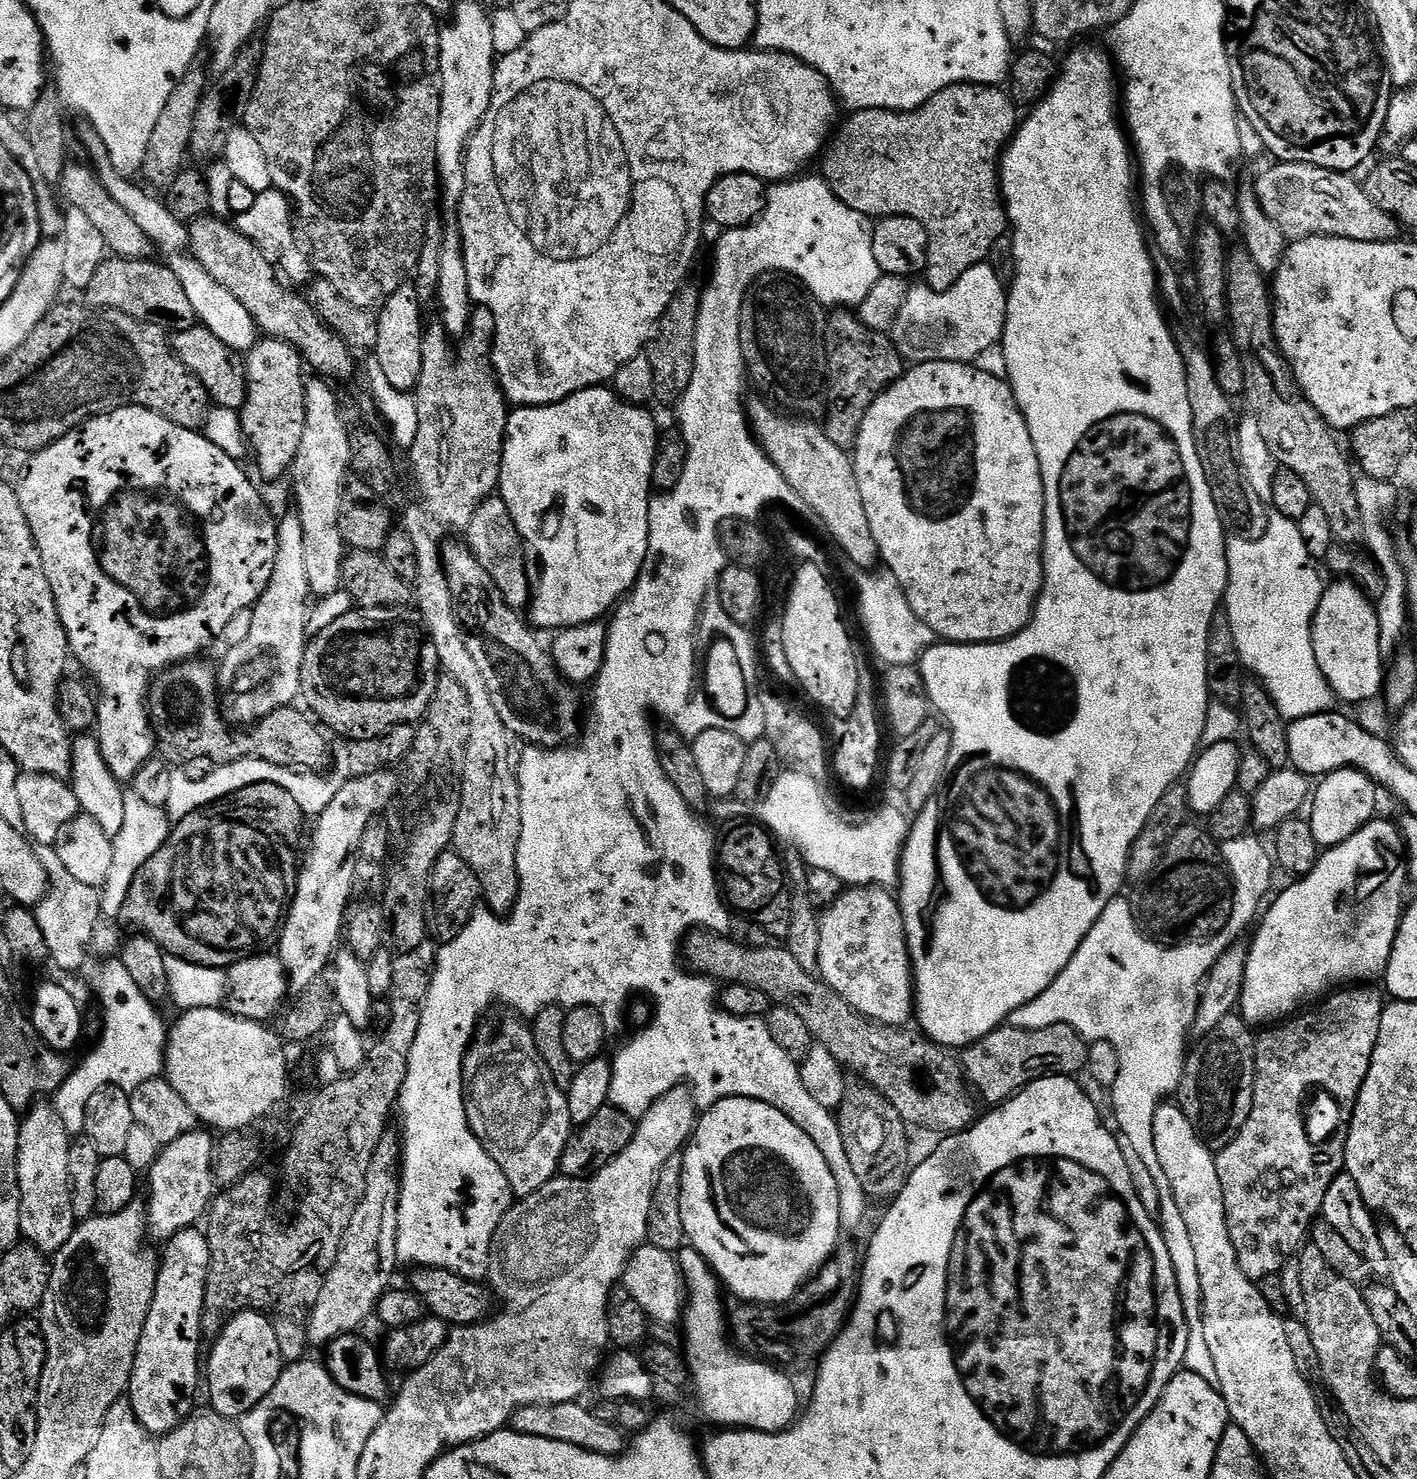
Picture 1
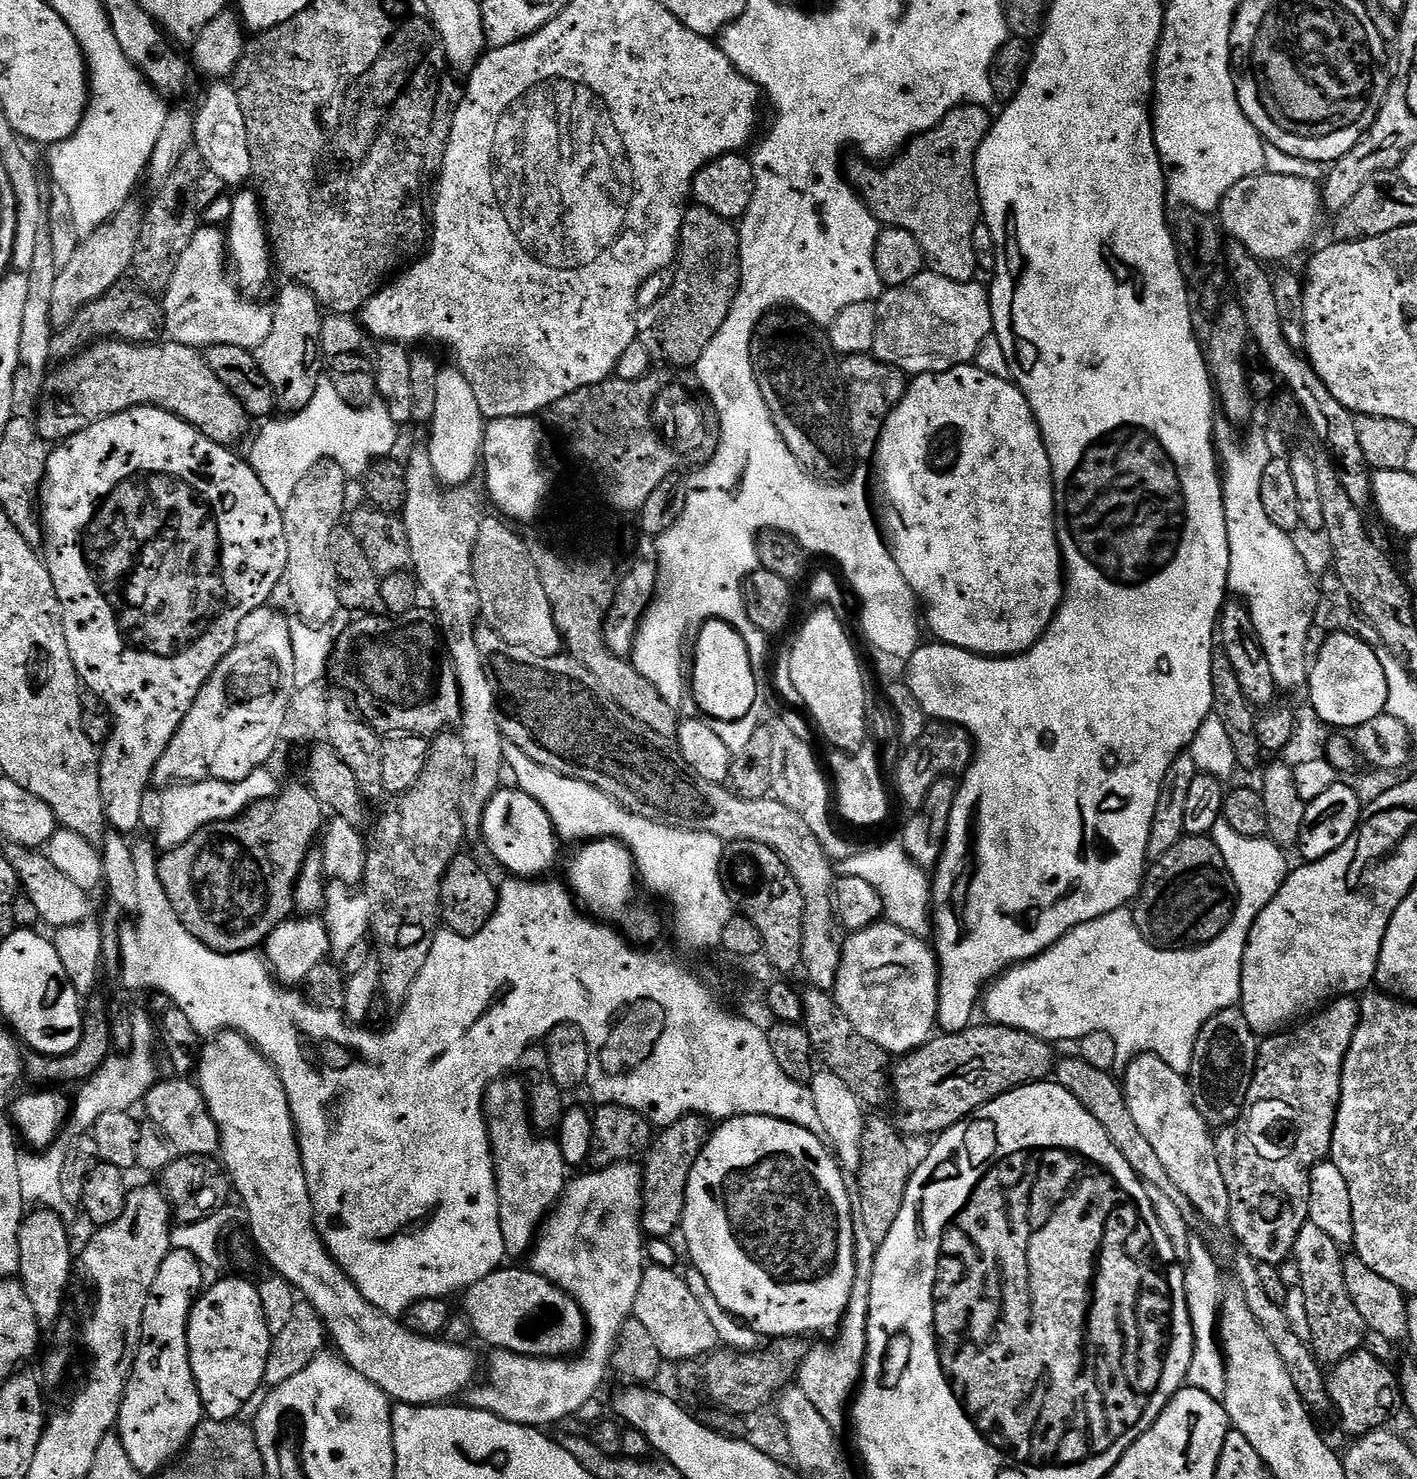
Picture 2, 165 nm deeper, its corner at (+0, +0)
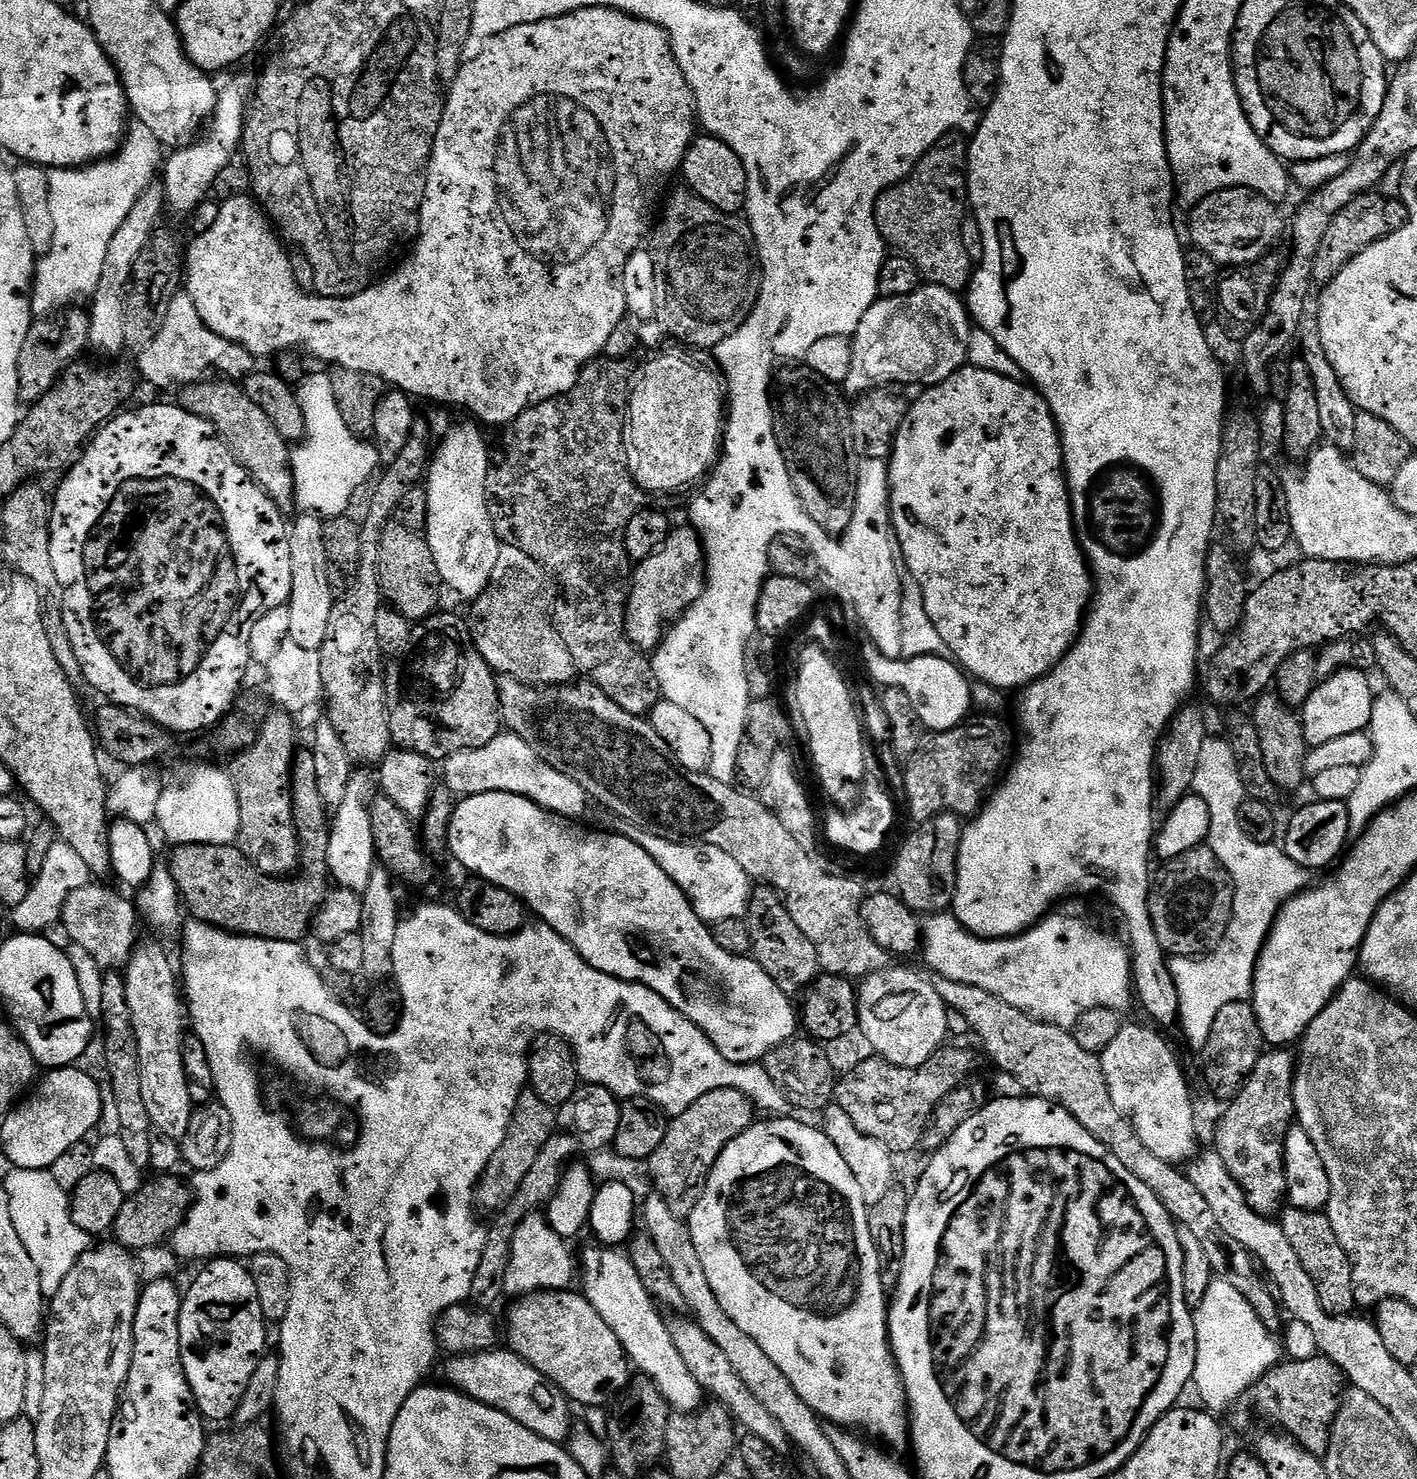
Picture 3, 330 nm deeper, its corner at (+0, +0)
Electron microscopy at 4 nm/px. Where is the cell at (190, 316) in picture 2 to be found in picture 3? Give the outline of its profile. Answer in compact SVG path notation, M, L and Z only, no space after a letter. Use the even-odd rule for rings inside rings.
M178 294L170 302L170 310L166 310L166 322L162 322L162 330L158 330L158 338L154 338L154 342L150 342L150 346L139 353L138 360L140 360L140 364L138 363L139 375L143 379L145 376L156 388L168 388L171 384L176 384L175 386L198 384L209 378L227 378L232 382L240 382L258 364L257 357L247 352L242 345L214 334L214 330L210 330L206 326L206 322L202 322L194 302L186 294Z

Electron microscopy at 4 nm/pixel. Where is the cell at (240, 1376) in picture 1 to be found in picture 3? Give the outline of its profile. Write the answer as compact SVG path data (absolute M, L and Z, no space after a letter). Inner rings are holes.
M212 1258L203 1265L204 1272L196 1276L196 1281L183 1293L180 1301L180 1361L186 1374L186 1382L190 1386L192 1396L196 1399L196 1408L205 1421L229 1420L235 1417L238 1402L242 1402L242 1394L246 1394L246 1386L250 1386L250 1378L254 1378L254 1370L265 1355L264 1347L268 1344L269 1325L262 1314L262 1306L258 1306L258 1289L254 1286L254 1278L247 1267L244 1268L236 1260L220 1260Z

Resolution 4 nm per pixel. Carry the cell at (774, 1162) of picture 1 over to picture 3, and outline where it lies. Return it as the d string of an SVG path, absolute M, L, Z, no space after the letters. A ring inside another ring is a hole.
M764 1118L761 1124L760 1121L753 1123L751 1128L738 1134L738 1138L734 1138L734 1142L726 1146L726 1150L722 1150L698 1198L698 1206L694 1206L687 1218L690 1238L694 1238L698 1258L702 1258L702 1270L706 1270L710 1290L714 1290L722 1310L726 1310L738 1330L750 1334L750 1338L754 1338L754 1342L758 1342L758 1346L766 1350L770 1362L774 1362L774 1366L778 1366L782 1374L786 1374L794 1390L798 1390L798 1398L802 1398L802 1402L806 1402L806 1406L810 1406L810 1410L814 1410L821 1421L838 1424L849 1430L863 1430L869 1437L877 1436L872 1438L892 1450L907 1449L910 1444L908 1397L904 1395L904 1382L900 1378L900 1370L896 1367L892 1346L888 1342L890 1300L882 1286L880 1255L874 1246L874 1238L868 1225L870 1205L862 1198L862 1186L858 1186L854 1174L850 1174L850 1166L846 1166L842 1154L838 1154L838 1146L830 1142L826 1133L819 1127L811 1128L800 1120L784 1119L788 1118Z

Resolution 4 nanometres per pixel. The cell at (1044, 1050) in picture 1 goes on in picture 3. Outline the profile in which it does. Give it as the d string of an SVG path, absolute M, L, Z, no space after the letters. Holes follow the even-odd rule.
M945 1046L935 1052L927 1062L917 1068L899 1068L879 1058L860 1060L848 1073L839 1077L834 1097L835 1107L846 1110L854 1126L862 1130L870 1138L882 1142L893 1153L908 1152L915 1144L919 1145L924 1137L924 1130L932 1118L936 1104L942 1102L946 1094L950 1094L959 1084L965 1083L968 1076L976 1068L976 1056L964 1048Z

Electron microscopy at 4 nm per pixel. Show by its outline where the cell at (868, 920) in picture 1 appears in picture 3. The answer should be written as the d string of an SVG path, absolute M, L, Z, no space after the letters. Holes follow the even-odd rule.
M889 966L863 977L858 991L858 1032L868 1039L879 1059L899 1068L917 1068L945 1047L950 1012L927 975L919 976L912 968Z

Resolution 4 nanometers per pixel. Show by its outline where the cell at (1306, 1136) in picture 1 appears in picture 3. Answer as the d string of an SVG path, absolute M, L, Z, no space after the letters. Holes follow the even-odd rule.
M1268 1050L1260 1055L1242 1090L1225 1107L1228 1109L1216 1128L1214 1144L1214 1150L1244 1191L1250 1206L1269 1218L1285 1207L1288 1191L1281 1141L1294 1120L1292 1078L1296 1075L1296 1061L1293 1053L1288 1052L1291 1051Z

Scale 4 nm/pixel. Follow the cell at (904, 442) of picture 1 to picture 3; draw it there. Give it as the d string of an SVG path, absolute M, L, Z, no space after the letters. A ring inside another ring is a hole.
M971 366L960 367L945 381L925 387L921 392L924 393L916 401L911 401L909 410L904 415L891 457L887 461L891 531L901 542L906 566L921 587L926 612L931 622L934 622L934 628L942 636L942 641L948 645L951 659L969 677L988 683L990 687L1023 690L1040 677L1047 676L1075 644L1094 594L1094 576L1080 543L1076 540L1076 528L1072 525L1072 503L1068 497L1068 477L1064 474L1064 452L1060 446L1056 419L1035 387Z

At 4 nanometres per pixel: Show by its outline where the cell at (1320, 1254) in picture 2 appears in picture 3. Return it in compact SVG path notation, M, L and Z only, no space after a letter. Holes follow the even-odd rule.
M1288 1206L1283 1209L1278 1222L1286 1238L1290 1238L1290 1246L1294 1246L1298 1262L1302 1262L1306 1274L1310 1274L1310 1282L1314 1282L1314 1290L1318 1294L1322 1310L1326 1310L1332 1316L1353 1315L1357 1302L1354 1298L1352 1267L1346 1250L1342 1250L1342 1242L1338 1242L1338 1234L1334 1234L1334 1226L1330 1226L1327 1214L1323 1211L1311 1212Z

